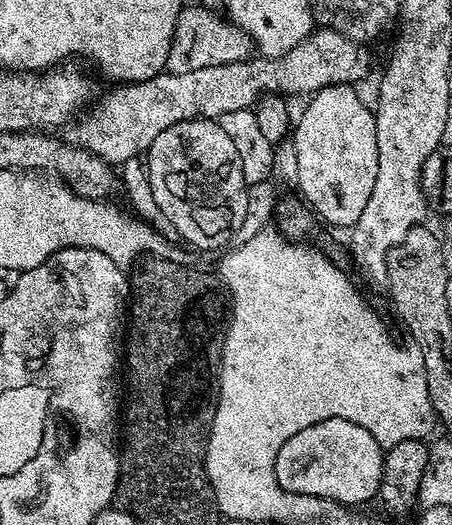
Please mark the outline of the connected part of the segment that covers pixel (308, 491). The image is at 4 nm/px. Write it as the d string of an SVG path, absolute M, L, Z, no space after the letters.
M334 417L325 419L321 423L313 423L305 427L305 431L297 431L293 439L285 439L281 451L277 451L275 460L277 483L286 493L321 497L324 501L339 507L355 507L351 505L363 505L371 500L374 502L379 496L383 470L382 452L378 449L380 443L381 441L375 437L374 433L365 431L365 427L344 417Z

